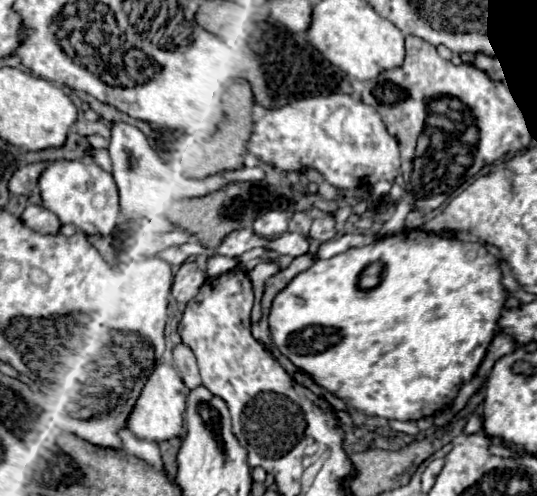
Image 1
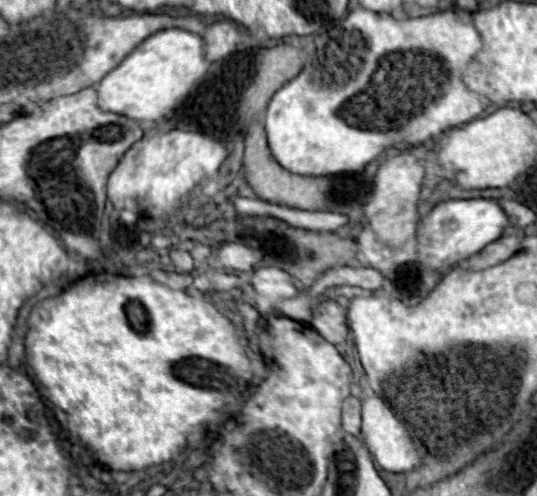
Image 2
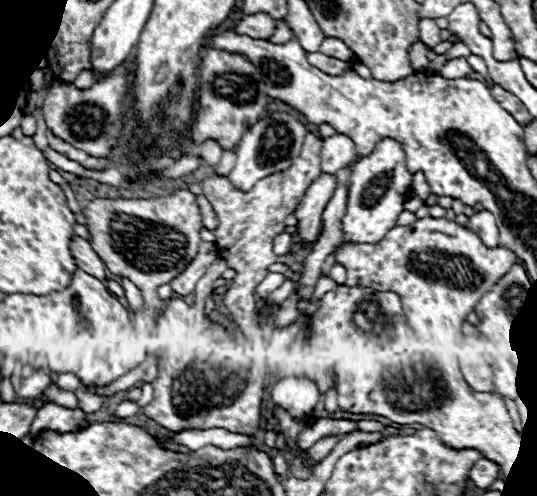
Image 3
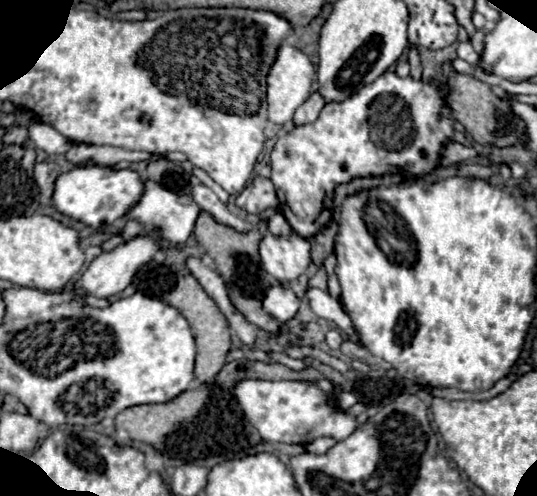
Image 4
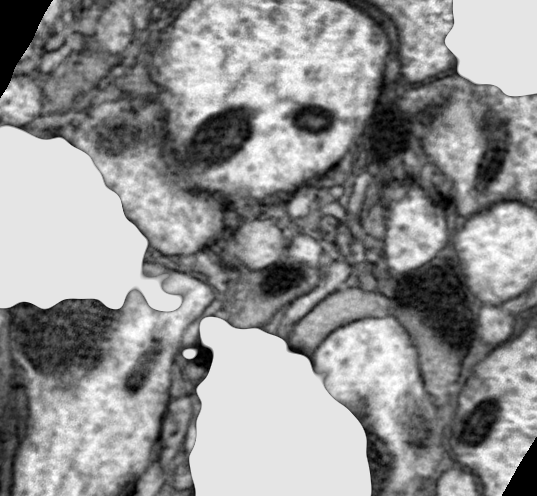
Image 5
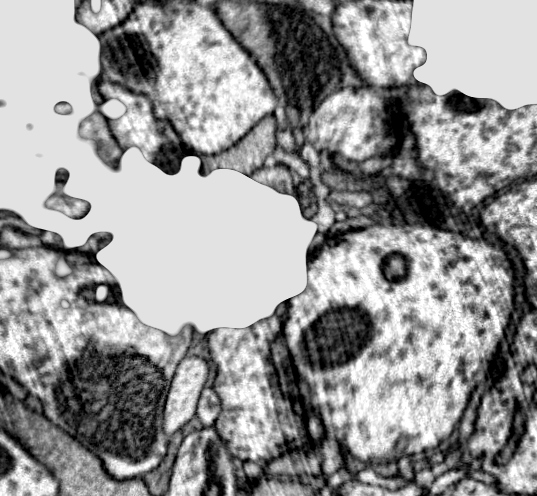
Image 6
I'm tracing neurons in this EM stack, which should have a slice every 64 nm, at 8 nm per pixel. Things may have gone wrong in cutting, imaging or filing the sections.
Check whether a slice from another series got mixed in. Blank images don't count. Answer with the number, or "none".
3

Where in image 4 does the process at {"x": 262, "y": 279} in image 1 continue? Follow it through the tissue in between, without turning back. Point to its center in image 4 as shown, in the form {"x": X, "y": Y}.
{"x": 321, "y": 245}

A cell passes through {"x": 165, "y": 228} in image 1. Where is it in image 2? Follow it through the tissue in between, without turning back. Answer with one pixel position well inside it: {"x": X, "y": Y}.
{"x": 373, "y": 254}

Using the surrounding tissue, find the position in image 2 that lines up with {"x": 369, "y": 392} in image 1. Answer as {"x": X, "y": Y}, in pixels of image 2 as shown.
{"x": 160, "y": 432}

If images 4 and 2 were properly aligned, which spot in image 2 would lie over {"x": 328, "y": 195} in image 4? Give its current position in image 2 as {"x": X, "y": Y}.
{"x": 277, "y": 368}

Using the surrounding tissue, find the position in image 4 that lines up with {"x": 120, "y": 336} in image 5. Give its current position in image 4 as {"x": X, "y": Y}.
{"x": 190, "y": 106}

